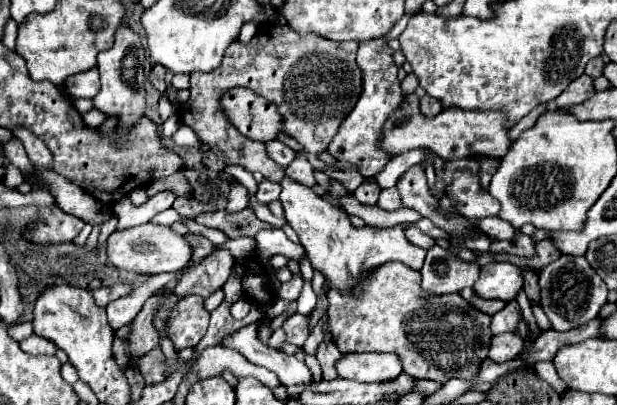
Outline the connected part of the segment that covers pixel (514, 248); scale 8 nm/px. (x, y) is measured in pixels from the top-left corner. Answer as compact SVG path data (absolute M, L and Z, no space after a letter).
M516 233L512 241L498 241L496 245L490 245L490 251L496 253L510 253L510 255L518 255L518 257L532 257L536 253L536 241L524 233Z

